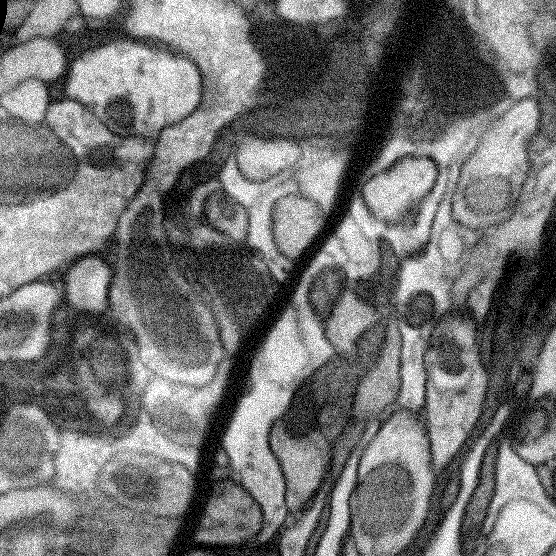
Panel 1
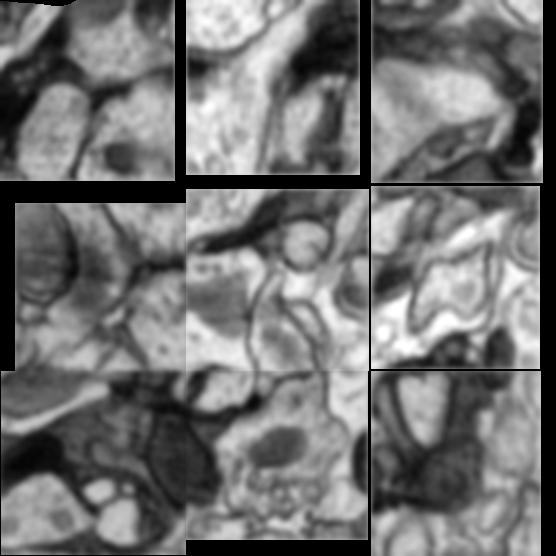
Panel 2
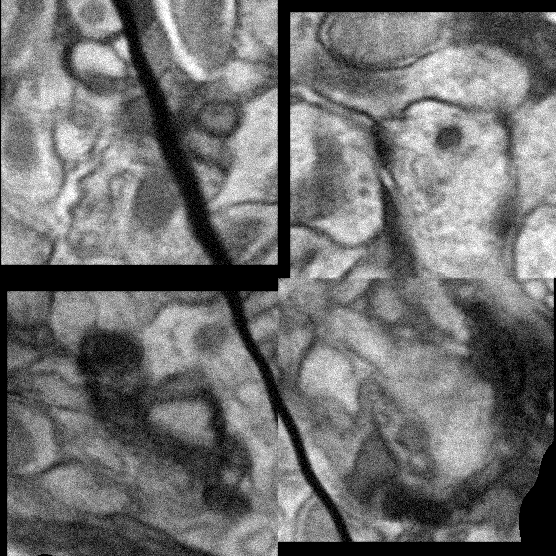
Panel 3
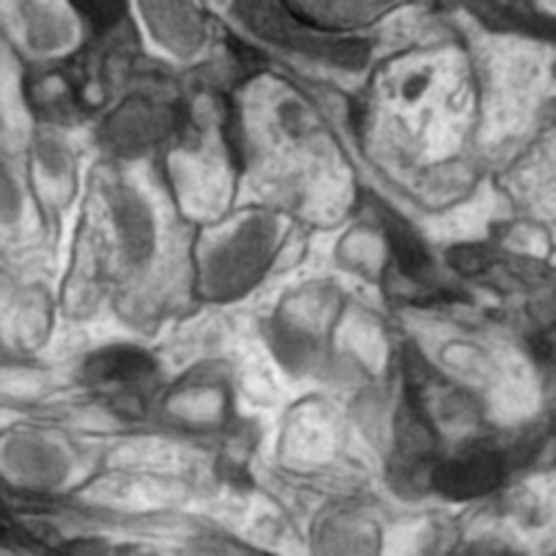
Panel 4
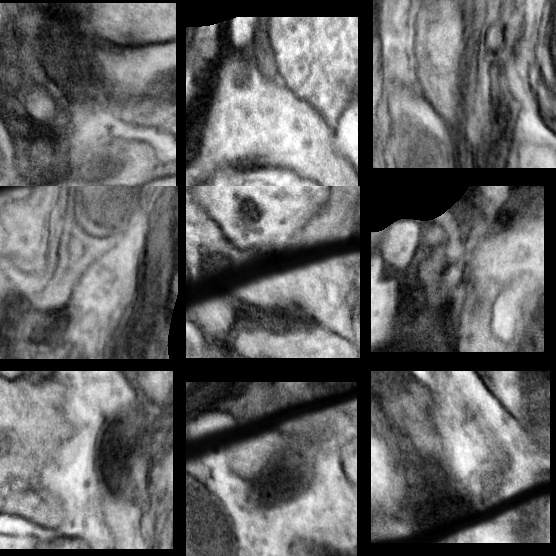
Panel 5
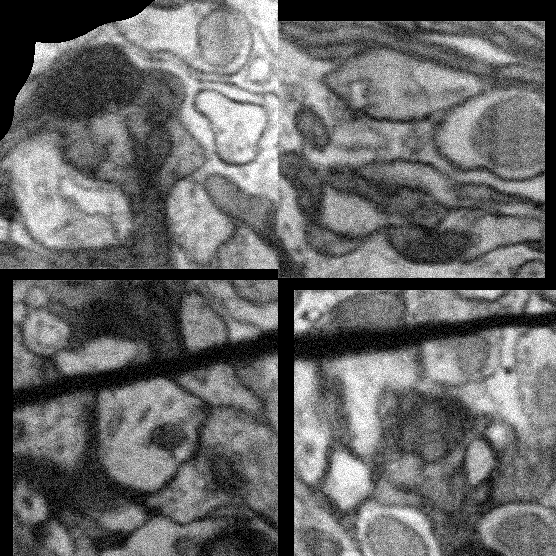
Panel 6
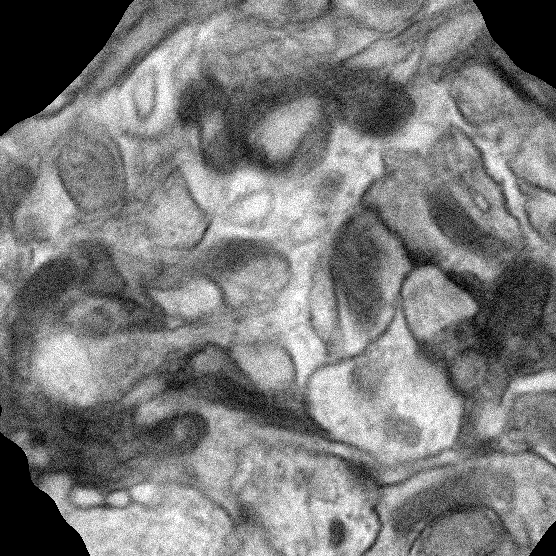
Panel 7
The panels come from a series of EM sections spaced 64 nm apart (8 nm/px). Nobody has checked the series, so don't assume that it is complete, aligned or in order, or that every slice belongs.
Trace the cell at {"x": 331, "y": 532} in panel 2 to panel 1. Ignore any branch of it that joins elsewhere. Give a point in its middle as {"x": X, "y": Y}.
{"x": 228, "y": 516}

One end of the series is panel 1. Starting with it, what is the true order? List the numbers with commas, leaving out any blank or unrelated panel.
1, 6, 5, 4, 7, 3, 2

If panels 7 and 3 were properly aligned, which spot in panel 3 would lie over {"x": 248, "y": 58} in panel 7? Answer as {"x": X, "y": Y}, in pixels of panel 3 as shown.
{"x": 171, "y": 477}

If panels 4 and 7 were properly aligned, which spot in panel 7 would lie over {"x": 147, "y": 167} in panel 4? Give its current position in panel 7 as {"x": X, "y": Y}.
{"x": 486, "y": 285}

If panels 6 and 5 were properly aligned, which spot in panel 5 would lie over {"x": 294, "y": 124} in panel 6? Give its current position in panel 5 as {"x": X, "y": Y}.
{"x": 46, "y": 303}

